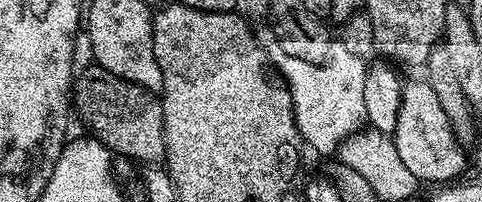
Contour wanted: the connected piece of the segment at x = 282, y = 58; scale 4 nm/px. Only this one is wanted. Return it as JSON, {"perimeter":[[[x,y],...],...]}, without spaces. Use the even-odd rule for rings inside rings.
{"perimeter":[[[338,40],[330,44],[330,56],[320,66],[306,64],[306,60],[297,60],[295,56],[286,56],[286,52],[277,49],[275,69],[280,69],[279,77],[283,85],[287,86],[288,94],[292,98],[292,115],[296,118],[296,128],[300,131],[300,137],[305,143],[308,142],[320,154],[335,155],[345,139],[351,137],[365,125],[365,81],[368,66],[365,59],[354,56]]]}

